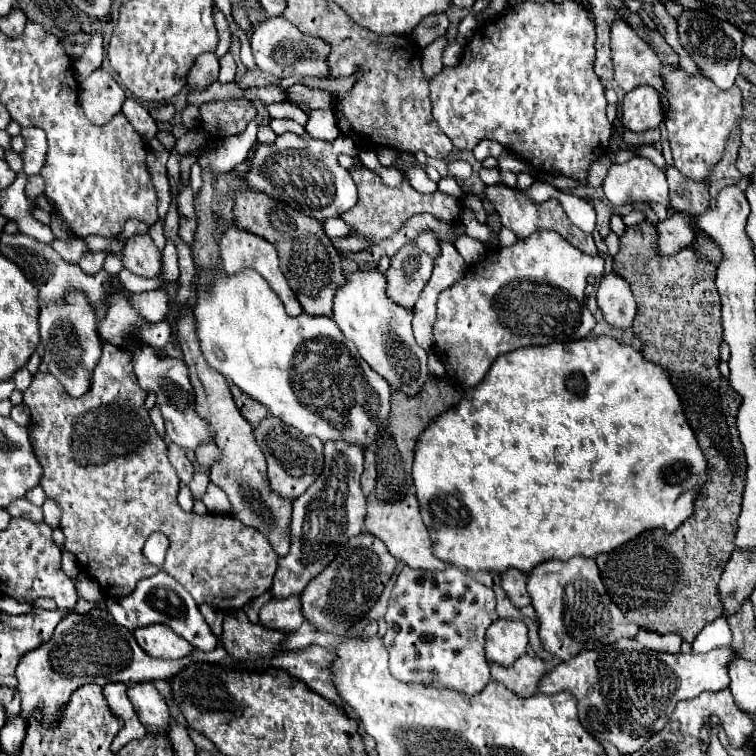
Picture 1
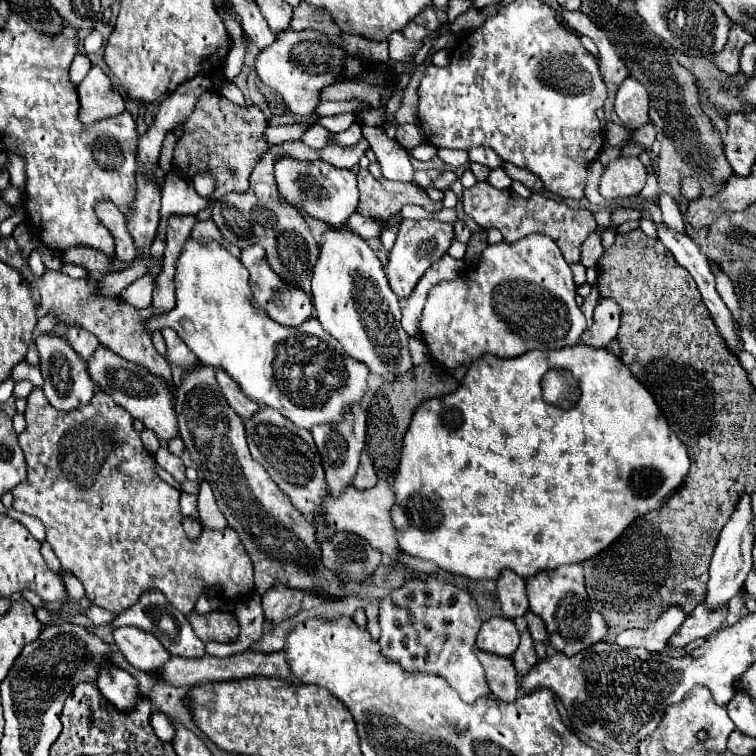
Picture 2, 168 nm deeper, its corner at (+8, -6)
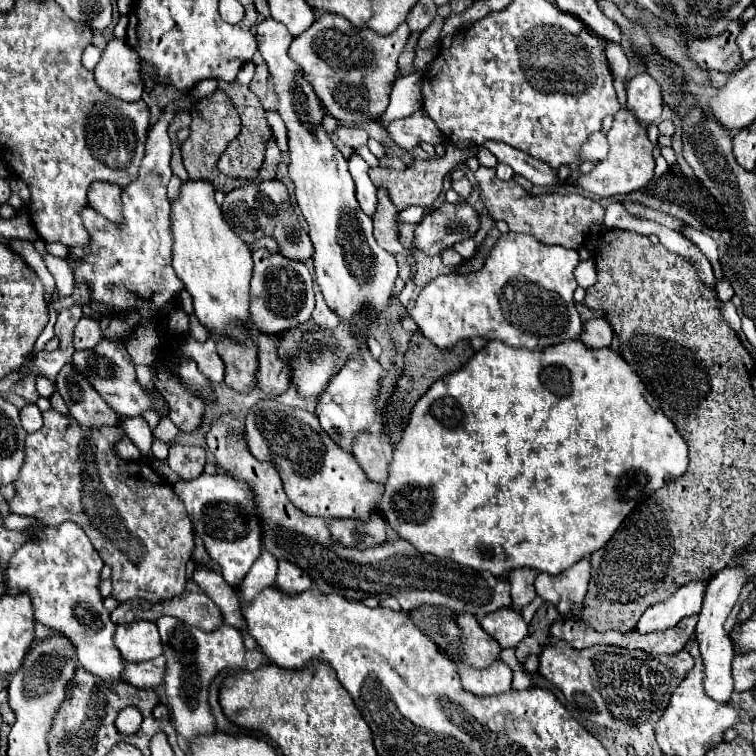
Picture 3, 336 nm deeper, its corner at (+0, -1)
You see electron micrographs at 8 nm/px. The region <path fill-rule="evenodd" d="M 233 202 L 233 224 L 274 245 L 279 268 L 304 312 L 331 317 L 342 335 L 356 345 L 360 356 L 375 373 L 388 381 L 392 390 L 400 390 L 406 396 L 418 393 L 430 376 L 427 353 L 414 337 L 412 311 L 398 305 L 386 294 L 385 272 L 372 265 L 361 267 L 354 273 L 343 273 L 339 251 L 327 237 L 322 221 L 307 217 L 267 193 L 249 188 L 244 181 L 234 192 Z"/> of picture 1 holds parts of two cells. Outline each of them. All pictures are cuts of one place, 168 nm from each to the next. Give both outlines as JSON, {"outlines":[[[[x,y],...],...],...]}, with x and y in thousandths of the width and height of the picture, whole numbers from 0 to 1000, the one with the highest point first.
{"outlines":[[[[319,239],[310,254],[308,267],[308,296],[320,306],[341,311],[362,324],[369,341],[369,354],[402,413],[438,419],[442,388],[455,376],[455,369],[448,332],[433,313],[427,294],[406,287],[399,279],[388,276],[364,261],[353,259],[353,255],[329,249],[323,239]]],[[[497,351],[478,353],[468,361],[454,361],[452,376],[440,393],[438,421],[459,450],[466,451],[476,471],[496,493],[503,495],[519,516],[529,516],[537,524],[553,520],[567,496],[565,467],[553,456],[544,430],[546,415],[526,403],[511,389],[509,360]]]]}

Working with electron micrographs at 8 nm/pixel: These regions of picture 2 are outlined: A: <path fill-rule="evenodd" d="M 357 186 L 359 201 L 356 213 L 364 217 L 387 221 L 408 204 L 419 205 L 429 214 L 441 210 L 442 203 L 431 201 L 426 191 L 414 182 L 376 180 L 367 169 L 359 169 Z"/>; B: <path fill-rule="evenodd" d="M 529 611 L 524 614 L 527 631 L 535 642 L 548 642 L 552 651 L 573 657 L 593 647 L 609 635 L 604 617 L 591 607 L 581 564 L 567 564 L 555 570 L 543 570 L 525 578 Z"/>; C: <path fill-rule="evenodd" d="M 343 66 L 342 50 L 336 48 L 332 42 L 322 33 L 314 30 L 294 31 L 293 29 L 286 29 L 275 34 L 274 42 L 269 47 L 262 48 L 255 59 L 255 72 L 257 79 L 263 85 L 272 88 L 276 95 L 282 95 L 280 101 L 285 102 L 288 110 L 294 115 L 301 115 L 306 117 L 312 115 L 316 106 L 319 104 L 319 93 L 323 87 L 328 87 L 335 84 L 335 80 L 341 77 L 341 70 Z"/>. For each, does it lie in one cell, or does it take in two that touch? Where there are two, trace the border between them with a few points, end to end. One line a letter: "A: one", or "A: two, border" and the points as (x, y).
A: one
B: two, border (529, 610), (544, 623), (547, 641)
C: one

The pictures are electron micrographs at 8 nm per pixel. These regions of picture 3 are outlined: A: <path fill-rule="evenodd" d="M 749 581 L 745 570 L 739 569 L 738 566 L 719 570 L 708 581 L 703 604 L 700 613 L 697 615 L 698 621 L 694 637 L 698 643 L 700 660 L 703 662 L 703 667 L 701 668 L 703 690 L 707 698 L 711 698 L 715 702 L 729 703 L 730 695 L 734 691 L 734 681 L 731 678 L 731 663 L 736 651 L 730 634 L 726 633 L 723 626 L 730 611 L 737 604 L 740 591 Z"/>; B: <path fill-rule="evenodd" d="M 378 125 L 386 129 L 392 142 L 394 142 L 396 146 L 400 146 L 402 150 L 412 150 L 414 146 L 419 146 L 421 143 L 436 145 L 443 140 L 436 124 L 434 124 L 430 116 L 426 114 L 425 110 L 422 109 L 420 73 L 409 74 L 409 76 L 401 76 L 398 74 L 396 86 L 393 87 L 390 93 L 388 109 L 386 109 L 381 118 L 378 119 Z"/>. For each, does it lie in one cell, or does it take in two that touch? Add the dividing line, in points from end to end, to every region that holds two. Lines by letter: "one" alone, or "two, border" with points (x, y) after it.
A: one
B: two, border (421, 109), (414, 111), (406, 117), (393, 119), (384, 128)

